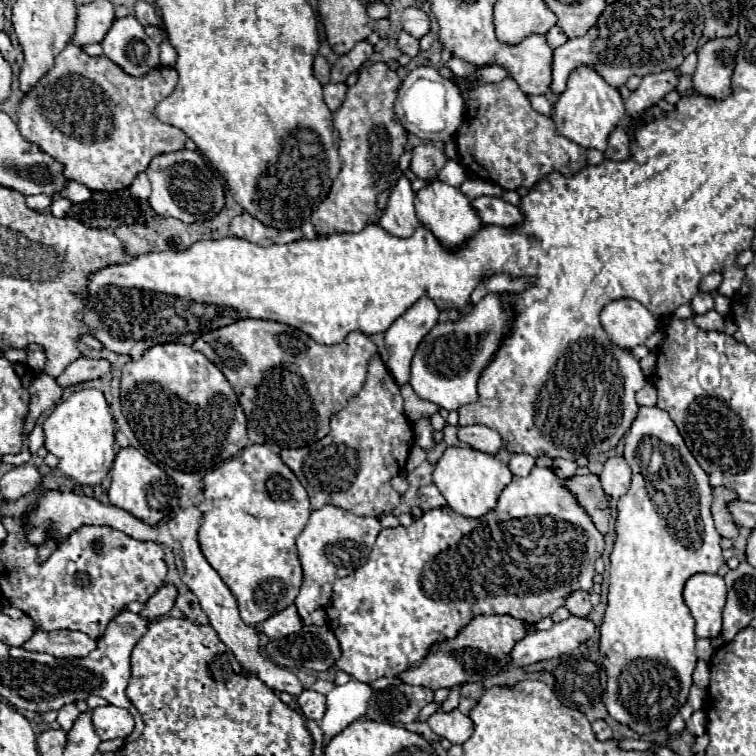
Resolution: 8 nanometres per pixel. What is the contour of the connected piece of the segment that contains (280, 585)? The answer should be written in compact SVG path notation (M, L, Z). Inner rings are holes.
M248 445L240 457L228 459L220 467L208 471L204 475L204 501L200 503L200 511L204 513L204 523L198 531L202 553L234 593L244 623L256 627L292 605L302 585L296 537L308 523L310 501L302 483L280 461L280 457L274 455L266 445Z

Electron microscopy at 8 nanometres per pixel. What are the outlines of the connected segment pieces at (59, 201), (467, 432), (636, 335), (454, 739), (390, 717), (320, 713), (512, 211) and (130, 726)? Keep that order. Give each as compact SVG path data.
M55 195L50 208L54 217L61 218L68 215L67 212L69 211L71 206L72 202L69 199Z
M486 425L458 427L458 439L482 453L498 453L500 451L500 435L494 429L488 429Z
M634 299L610 301L600 313L600 323L612 345L624 351L632 351L636 345L646 343L658 329L656 317Z
M458 709L450 713L434 713L428 719L428 725L432 727L436 735L448 739L450 743L458 743L458 745L462 745L472 735L472 719L460 713Z
M406 683L386 687L372 693L364 717L370 721L386 721L394 725L412 723L418 717L420 709L432 703L432 699L434 691L426 687L414 687Z
M302 691L298 697L298 705L308 719L320 721L326 713L326 697L318 691Z
M478 197L472 201L472 205L480 213L484 225L512 227L512 225L522 225L524 221L522 211L500 197Z
M106 705L92 709L92 725L102 741L118 739L118 737L124 739L134 731L134 717L128 709Z

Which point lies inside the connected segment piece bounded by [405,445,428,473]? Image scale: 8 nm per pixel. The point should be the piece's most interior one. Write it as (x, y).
(417, 455)

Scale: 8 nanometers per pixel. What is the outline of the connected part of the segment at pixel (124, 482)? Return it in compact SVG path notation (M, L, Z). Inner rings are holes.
M124 447L110 469L110 489L108 489L108 499L114 507L120 507L134 515L136 519L144 521L146 525L158 525L162 519L166 519L172 509L178 505L176 497L176 485L174 481L152 461L148 461L140 451L134 447Z

